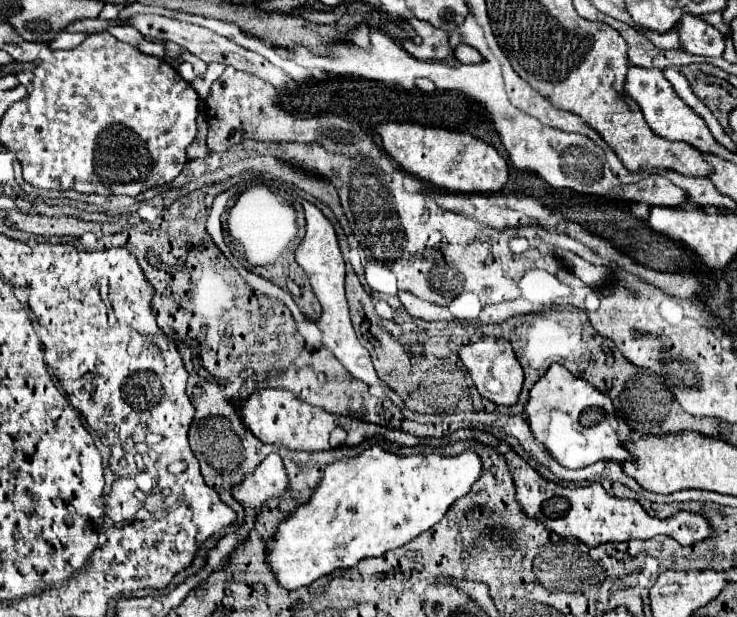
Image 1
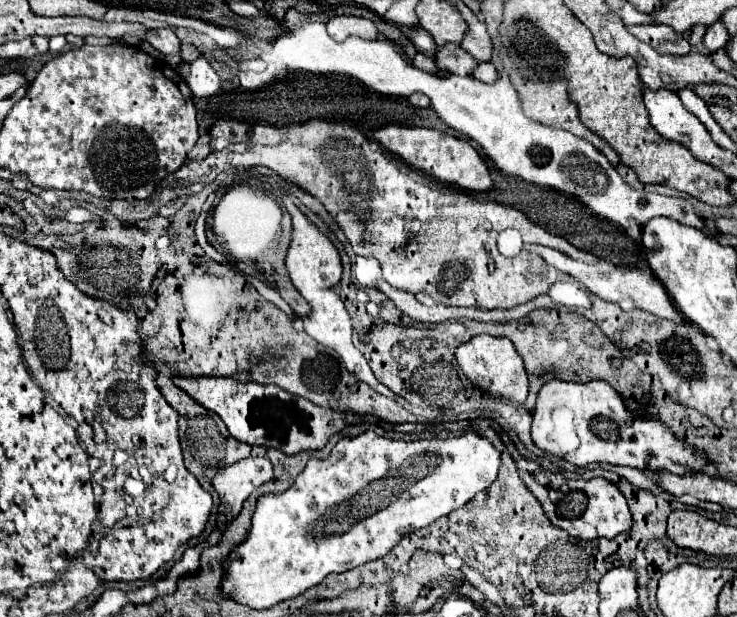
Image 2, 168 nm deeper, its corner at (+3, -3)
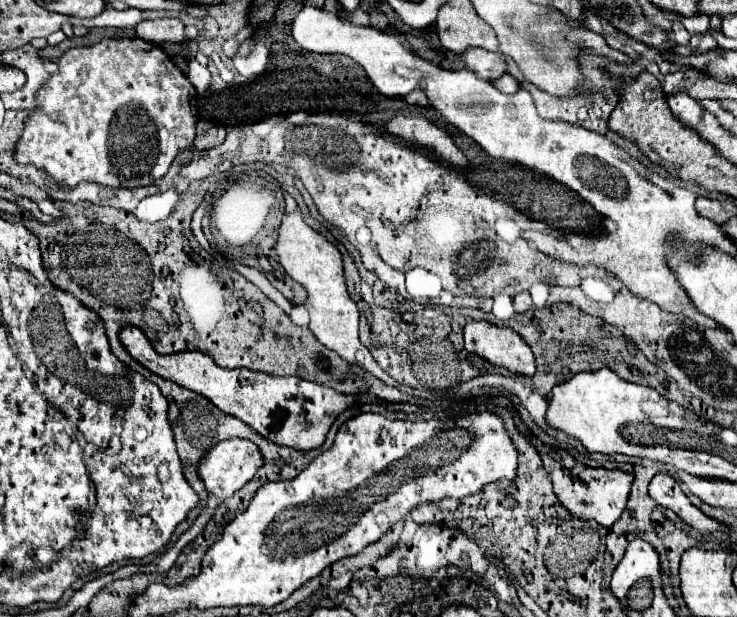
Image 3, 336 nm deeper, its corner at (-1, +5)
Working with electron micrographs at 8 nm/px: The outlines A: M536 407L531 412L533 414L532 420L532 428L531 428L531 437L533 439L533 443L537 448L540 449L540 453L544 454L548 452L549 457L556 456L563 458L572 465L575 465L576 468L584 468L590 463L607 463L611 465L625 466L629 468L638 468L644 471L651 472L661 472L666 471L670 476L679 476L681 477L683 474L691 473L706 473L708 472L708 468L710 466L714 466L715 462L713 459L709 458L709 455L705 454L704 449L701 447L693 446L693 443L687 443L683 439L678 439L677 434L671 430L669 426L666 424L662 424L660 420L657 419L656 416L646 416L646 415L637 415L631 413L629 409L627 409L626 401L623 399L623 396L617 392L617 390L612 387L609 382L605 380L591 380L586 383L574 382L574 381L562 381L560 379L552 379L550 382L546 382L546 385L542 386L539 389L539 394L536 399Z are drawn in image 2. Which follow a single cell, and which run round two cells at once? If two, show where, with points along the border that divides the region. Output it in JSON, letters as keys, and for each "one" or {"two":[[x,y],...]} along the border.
{"A":"one"}

